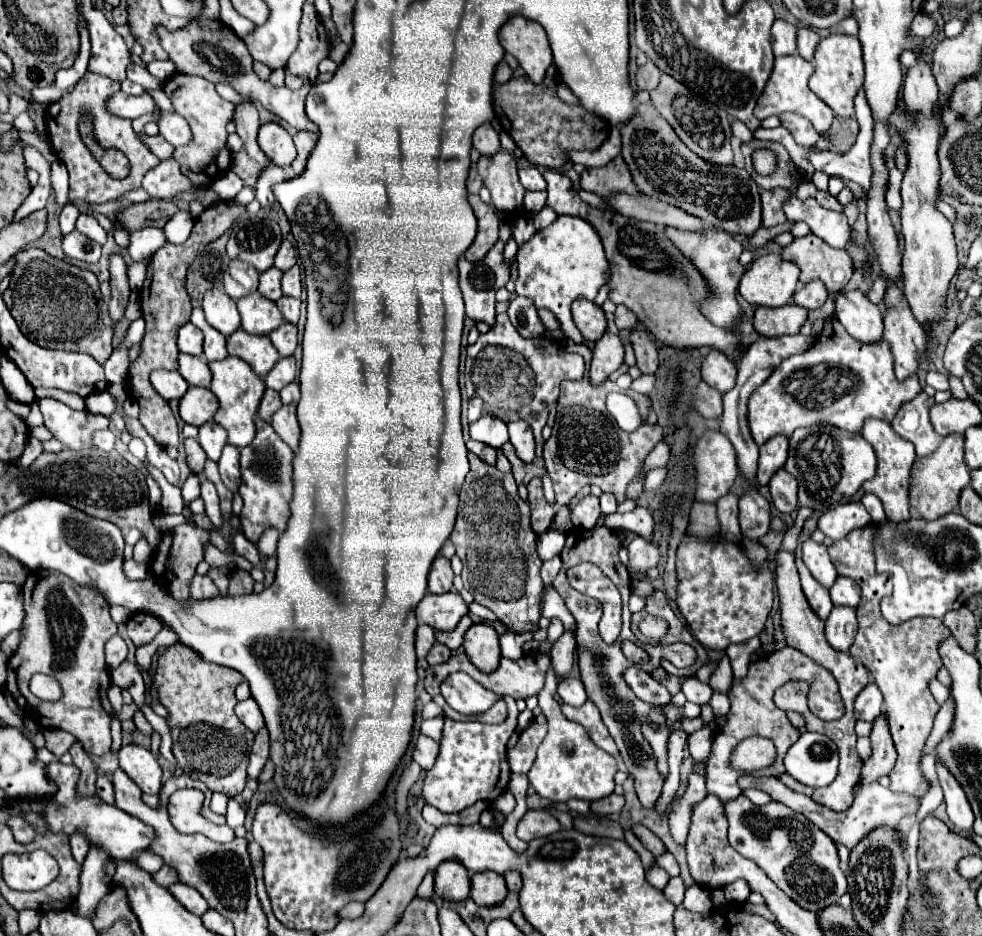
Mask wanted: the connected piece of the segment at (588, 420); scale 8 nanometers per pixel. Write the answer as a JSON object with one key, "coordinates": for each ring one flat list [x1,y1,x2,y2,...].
{"coordinates":[[587,375,583,381,563,381,561,385,553,435,543,449,545,467,553,479,559,505,569,505,585,485,597,485,605,493,613,493,619,503,625,501,627,485,641,471,647,453,663,439,661,425,649,425,645,421,633,433,619,429,605,407,605,397,613,389,619,391,611,381,593,387]]}

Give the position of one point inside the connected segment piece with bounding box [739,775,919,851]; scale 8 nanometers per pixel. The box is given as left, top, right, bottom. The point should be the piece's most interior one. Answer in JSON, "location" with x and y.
{"location":[875,806]}

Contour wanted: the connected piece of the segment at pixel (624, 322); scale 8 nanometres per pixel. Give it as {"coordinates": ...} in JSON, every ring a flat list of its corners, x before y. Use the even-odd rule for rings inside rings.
{"coordinates":[[617,305,617,309,615,309,615,325,617,325,621,331,623,331,623,329,633,331,633,329,639,325,639,321,637,321,635,313,631,313,625,305]]}

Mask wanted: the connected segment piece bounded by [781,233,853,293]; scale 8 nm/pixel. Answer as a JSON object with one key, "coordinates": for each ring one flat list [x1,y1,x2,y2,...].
{"coordinates":[[813,233,805,237,795,237,791,245,783,247,781,257,799,265,799,281,803,285,813,279,819,279,825,283,829,293,841,291,853,275,853,261,847,251,827,245]]}

